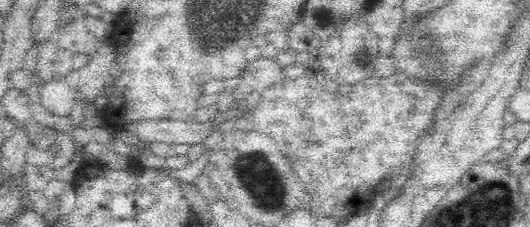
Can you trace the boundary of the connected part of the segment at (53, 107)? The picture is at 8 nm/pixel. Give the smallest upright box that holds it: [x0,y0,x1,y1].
[38,76,74,116]

